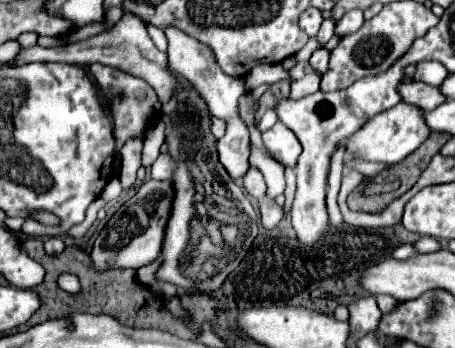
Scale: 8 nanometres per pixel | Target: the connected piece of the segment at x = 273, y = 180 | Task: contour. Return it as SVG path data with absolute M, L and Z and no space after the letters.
M250 147L250 165L256 167L264 179L266 179L266 185L268 185L268 197L278 197L284 193L284 165L276 163L268 153L264 153L262 149L258 147Z

